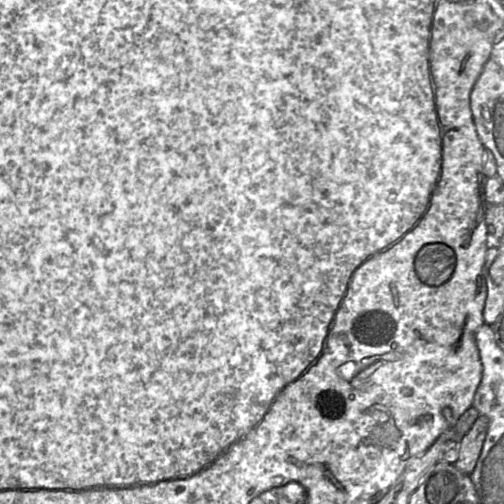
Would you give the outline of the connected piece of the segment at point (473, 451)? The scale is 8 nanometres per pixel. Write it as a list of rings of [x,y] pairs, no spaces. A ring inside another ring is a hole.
[[[479,415],[471,429],[459,438],[459,454],[453,464],[461,473],[471,475],[480,455],[489,420],[486,416]]]

